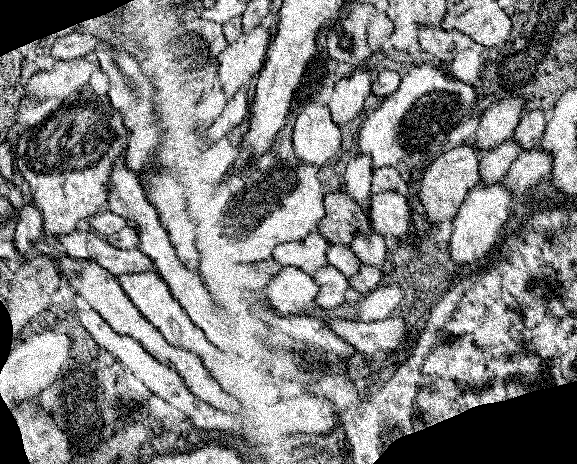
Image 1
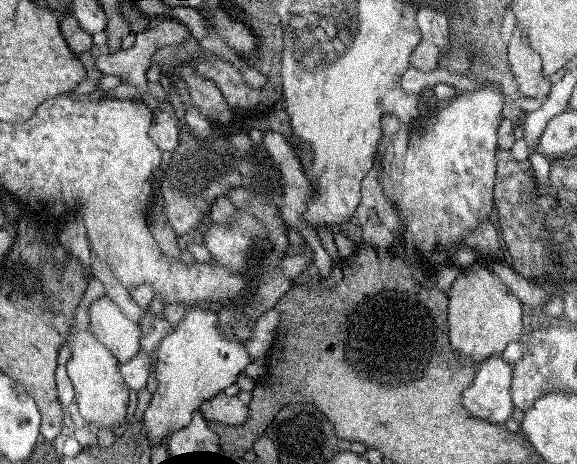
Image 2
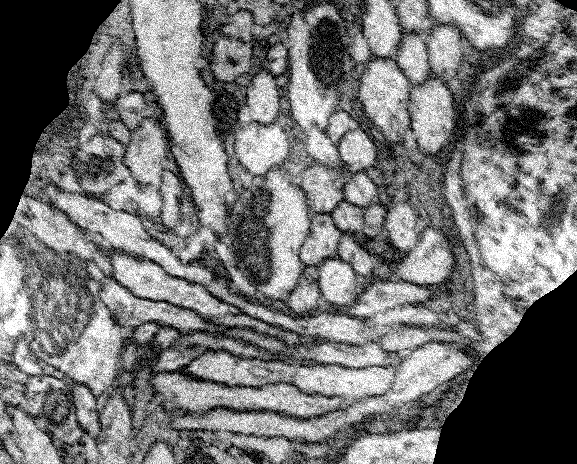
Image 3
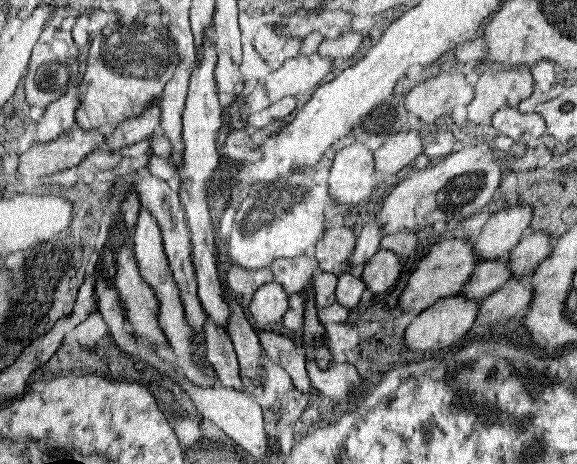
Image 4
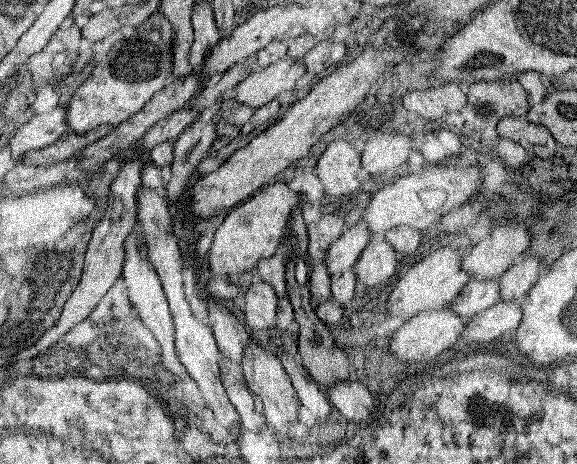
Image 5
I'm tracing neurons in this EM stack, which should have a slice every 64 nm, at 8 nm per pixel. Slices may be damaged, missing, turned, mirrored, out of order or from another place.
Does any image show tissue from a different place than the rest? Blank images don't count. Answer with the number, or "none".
2

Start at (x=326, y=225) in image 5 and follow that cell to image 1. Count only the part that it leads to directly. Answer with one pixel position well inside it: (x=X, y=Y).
(x=346, y=221)

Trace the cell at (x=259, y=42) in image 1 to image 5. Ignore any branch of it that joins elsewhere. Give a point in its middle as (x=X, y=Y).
(x=258, y=90)

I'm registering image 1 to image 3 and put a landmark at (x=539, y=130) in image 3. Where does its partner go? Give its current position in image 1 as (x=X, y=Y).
(x=549, y=311)

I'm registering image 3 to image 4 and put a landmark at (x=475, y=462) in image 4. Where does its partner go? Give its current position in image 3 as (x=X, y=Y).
(x=566, y=150)

